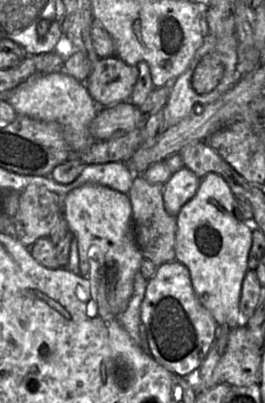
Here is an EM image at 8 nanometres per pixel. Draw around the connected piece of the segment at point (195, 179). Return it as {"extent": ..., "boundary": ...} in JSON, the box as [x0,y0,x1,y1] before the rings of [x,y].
{"extent":[163,166,201,217],"boundary":[[[187,166],[174,172],[164,185],[163,200],[166,210],[176,217],[183,207],[196,194],[201,178]]]}

